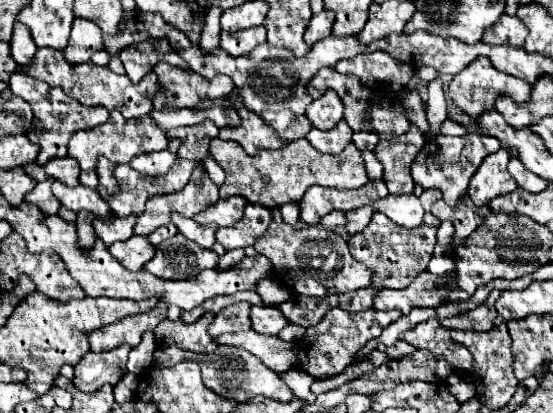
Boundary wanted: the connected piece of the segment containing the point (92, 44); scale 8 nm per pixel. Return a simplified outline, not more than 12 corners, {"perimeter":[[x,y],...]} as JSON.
{"perimeter":[[75,18],[63,48],[71,64],[91,62],[103,50],[103,32]]}

